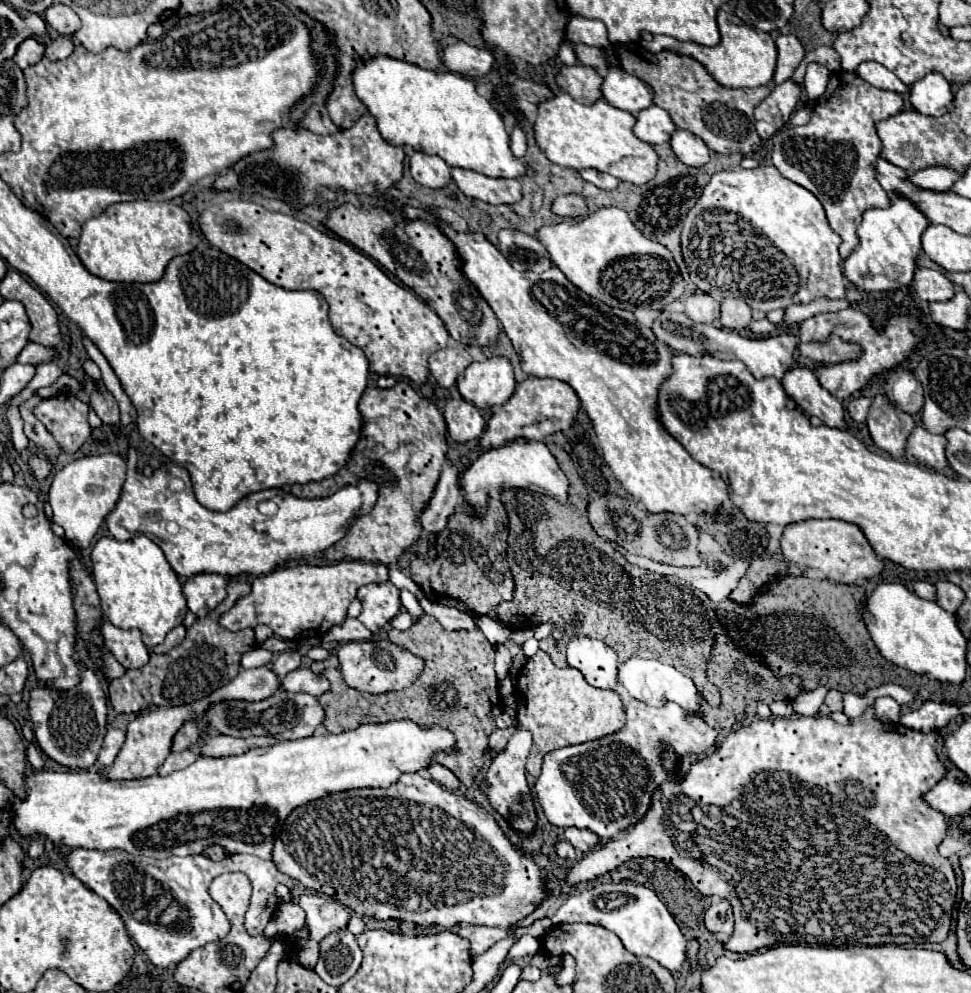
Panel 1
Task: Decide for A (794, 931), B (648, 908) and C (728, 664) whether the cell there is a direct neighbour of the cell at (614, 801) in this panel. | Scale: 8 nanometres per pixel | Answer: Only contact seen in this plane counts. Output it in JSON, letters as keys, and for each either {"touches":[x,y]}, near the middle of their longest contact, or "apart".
{"A":{"touches":[645,814]},"B":"apart","C":{"touches":[709,725]}}

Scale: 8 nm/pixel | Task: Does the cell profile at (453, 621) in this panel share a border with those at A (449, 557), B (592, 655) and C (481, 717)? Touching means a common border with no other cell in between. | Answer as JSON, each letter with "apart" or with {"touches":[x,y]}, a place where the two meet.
{"A":{"touches":[450,606]},"B":"apart","C":{"touches":[444,627]}}

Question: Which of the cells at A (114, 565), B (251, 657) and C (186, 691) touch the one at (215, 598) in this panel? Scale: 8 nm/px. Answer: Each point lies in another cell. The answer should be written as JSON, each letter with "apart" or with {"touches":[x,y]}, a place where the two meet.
{"A":{"touches":[184,597]},"B":"apart","C":{"touches":[219,604]}}

